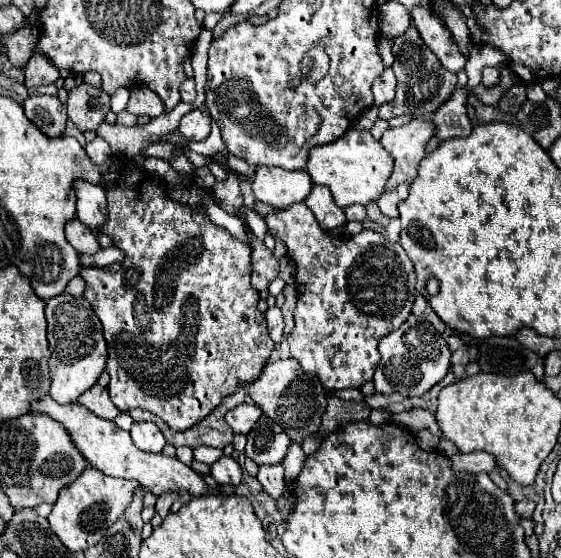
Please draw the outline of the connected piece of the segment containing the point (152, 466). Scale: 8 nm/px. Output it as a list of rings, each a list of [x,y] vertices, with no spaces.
[[[44,396],[44,400],[38,400],[32,404],[32,412],[44,412],[50,418],[64,424],[68,434],[72,436],[78,450],[84,454],[88,464],[92,468],[98,468],[100,472],[114,476],[114,478],[126,478],[136,480],[142,490],[152,492],[154,496],[160,496],[164,492],[188,492],[192,496],[202,496],[208,492],[208,486],[200,474],[196,474],[190,466],[182,464],[176,456],[164,456],[164,454],[148,454],[138,450],[132,444],[132,438],[126,430],[120,430],[114,422],[96,418],[96,414],[88,412],[82,404],[56,404],[50,396]]]

